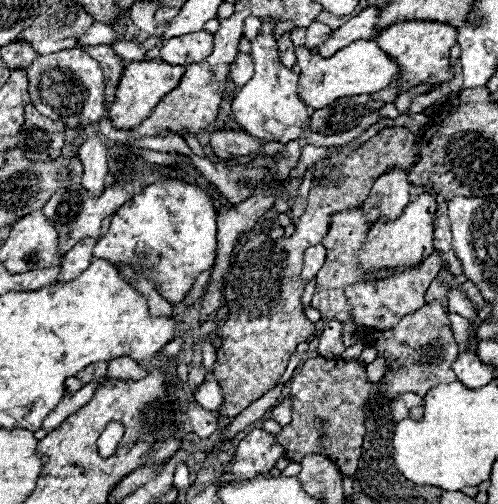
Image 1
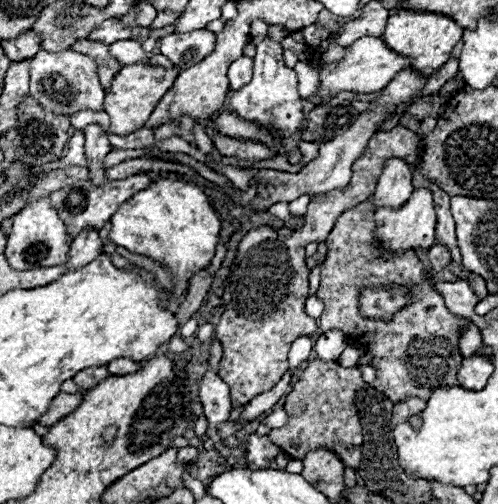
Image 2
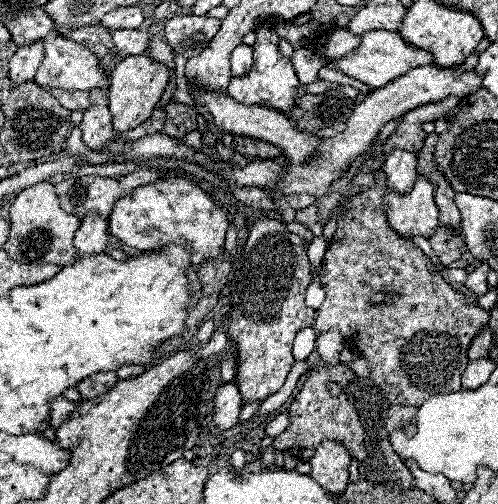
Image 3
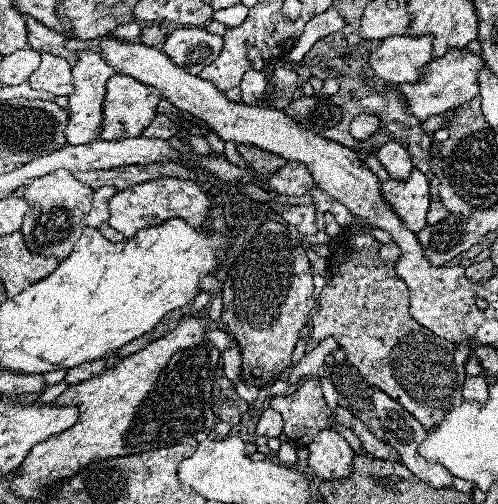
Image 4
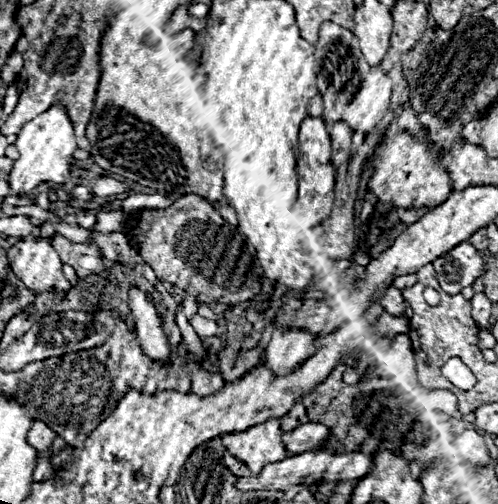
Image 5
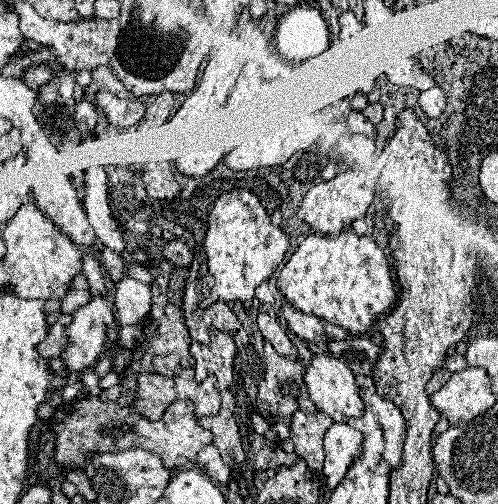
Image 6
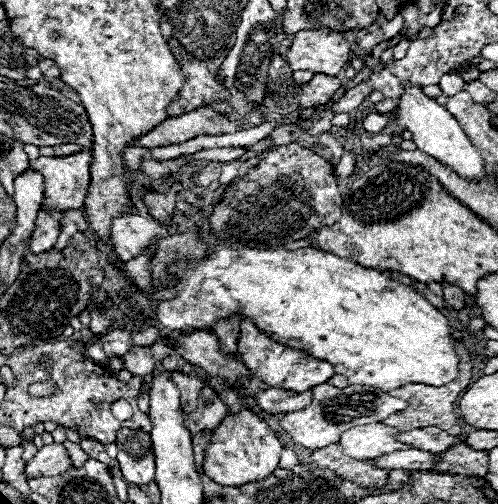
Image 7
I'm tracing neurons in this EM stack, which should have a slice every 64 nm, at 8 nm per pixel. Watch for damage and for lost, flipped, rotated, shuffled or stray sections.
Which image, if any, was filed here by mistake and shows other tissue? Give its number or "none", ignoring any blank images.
6

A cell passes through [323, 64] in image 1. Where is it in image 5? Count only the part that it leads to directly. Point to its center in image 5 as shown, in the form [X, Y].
[391, 484]

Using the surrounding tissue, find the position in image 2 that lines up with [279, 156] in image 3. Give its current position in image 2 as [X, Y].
[280, 164]

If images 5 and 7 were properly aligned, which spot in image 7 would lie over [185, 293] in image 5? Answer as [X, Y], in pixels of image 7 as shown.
[241, 170]

